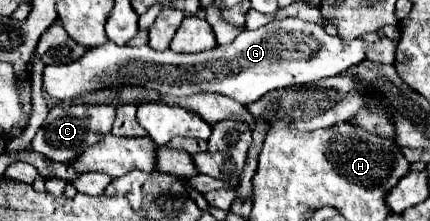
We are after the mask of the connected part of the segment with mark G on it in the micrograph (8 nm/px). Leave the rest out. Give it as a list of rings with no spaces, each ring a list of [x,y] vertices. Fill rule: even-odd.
[[[284,18],[284,20],[272,20],[266,26],[258,30],[242,30],[232,44],[228,46],[216,46],[206,52],[198,54],[178,54],[172,50],[156,52],[154,48],[146,46],[116,46],[114,42],[108,42],[106,46],[86,50],[82,58],[70,62],[70,64],[48,64],[42,72],[42,88],[44,92],[54,100],[72,100],[86,92],[104,90],[104,88],[118,88],[118,86],[144,86],[148,90],[156,90],[164,96],[192,96],[200,92],[218,92],[224,96],[234,98],[242,106],[256,102],[270,90],[294,86],[294,84],[308,84],[316,82],[326,76],[338,76],[344,70],[348,70],[354,64],[360,64],[364,60],[366,50],[364,40],[354,40],[348,46],[342,44],[338,36],[328,36],[322,24],[304,22],[300,18]]]

